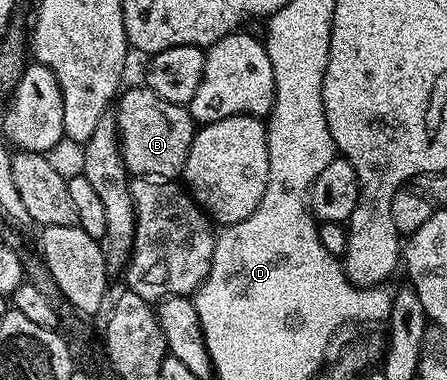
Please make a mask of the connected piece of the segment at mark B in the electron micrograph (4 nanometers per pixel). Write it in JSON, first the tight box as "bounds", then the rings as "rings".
{"bounds":[114,85,198,181],"rings":[[[147,85],[126,91],[115,100],[114,114],[120,134],[120,153],[129,174],[164,181],[179,178],[183,174],[190,145],[198,130],[187,106],[162,101]]]}

